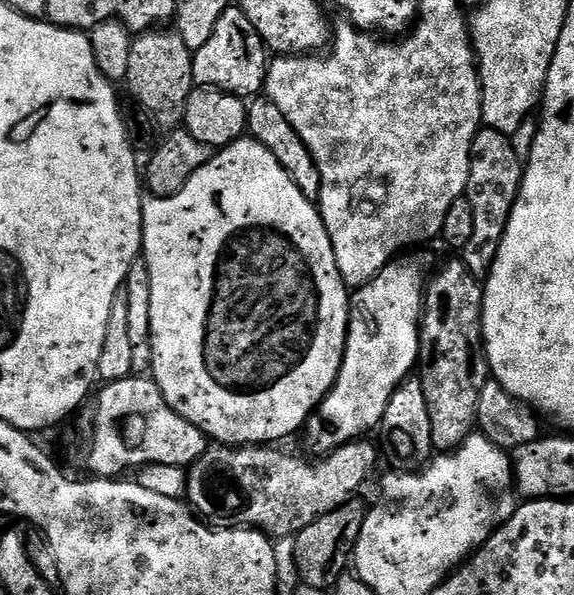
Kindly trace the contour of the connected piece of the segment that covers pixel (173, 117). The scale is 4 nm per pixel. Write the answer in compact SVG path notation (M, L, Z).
M161 30L142 31L134 38L124 86L129 87L130 93L133 94L132 102L136 106L142 107L160 130L162 127L162 132L168 133L178 130L185 121L187 97L191 97L195 86L193 82L193 52L187 49L187 45L183 45L183 37L179 37L176 30Z

